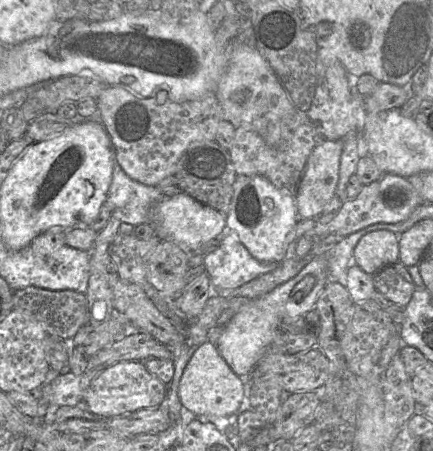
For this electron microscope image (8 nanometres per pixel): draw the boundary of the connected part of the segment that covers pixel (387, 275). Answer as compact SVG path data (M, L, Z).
M400 261L382 268L373 275L374 286L391 302L406 306L415 291L408 268Z

